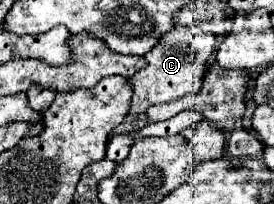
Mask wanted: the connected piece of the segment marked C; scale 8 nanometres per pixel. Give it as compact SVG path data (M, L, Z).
M175 24L173 30L163 34L161 40L145 54L147 68L129 78L129 84L133 88L129 114L137 116L143 114L153 104L171 102L185 94L199 92L207 62L211 60L215 50L217 50L217 38L213 34L203 34L201 30L197 30L197 26Z

